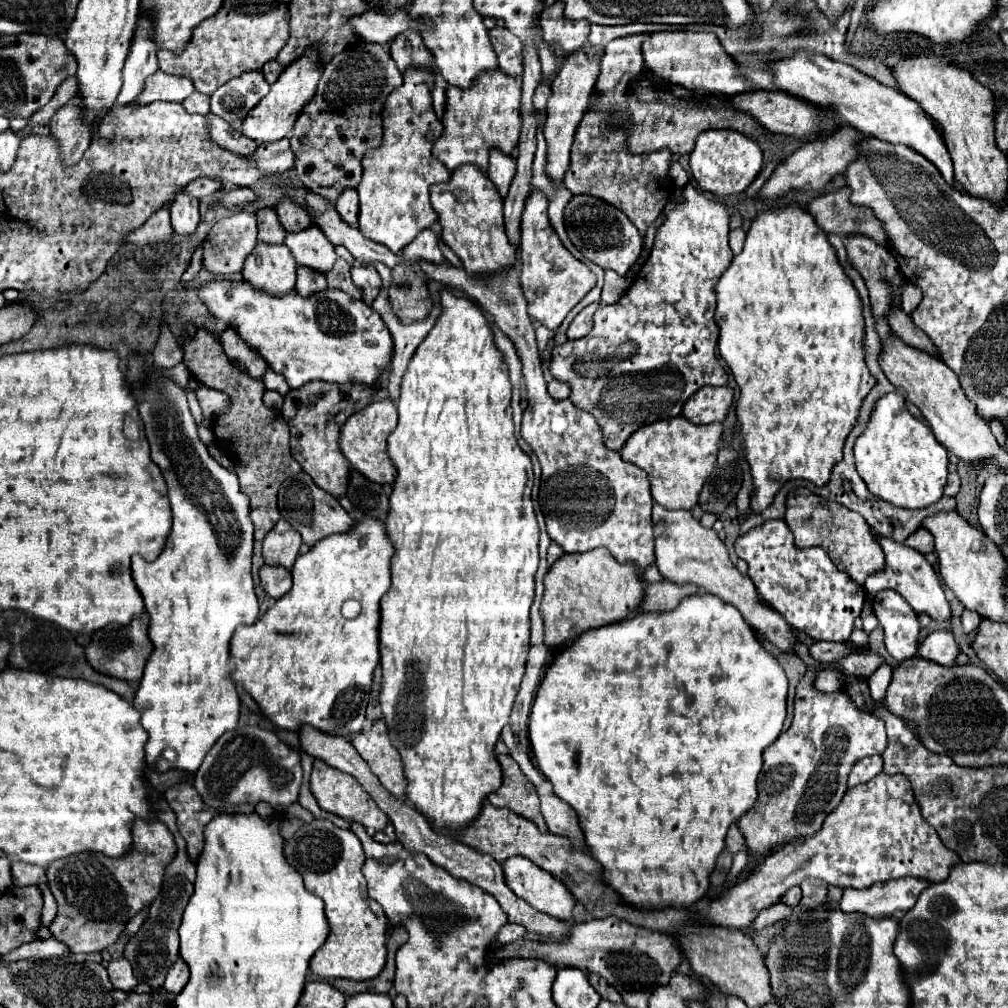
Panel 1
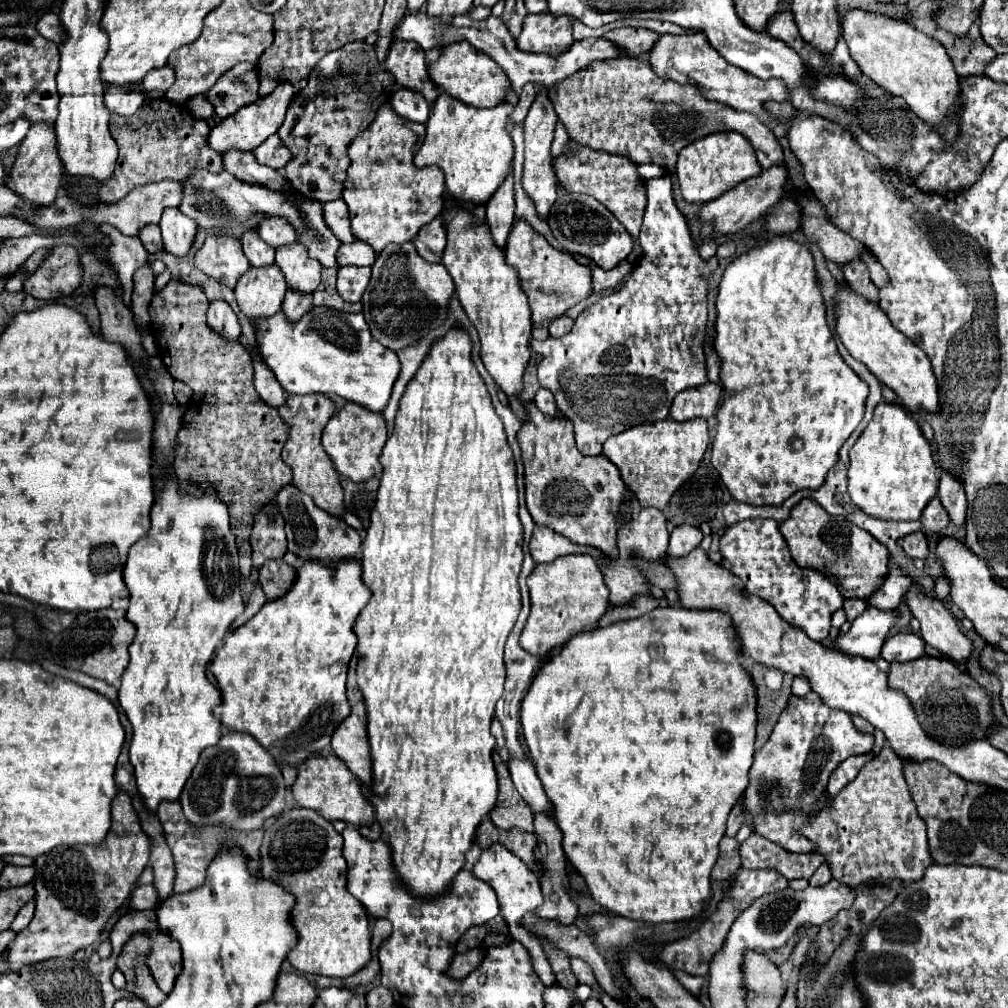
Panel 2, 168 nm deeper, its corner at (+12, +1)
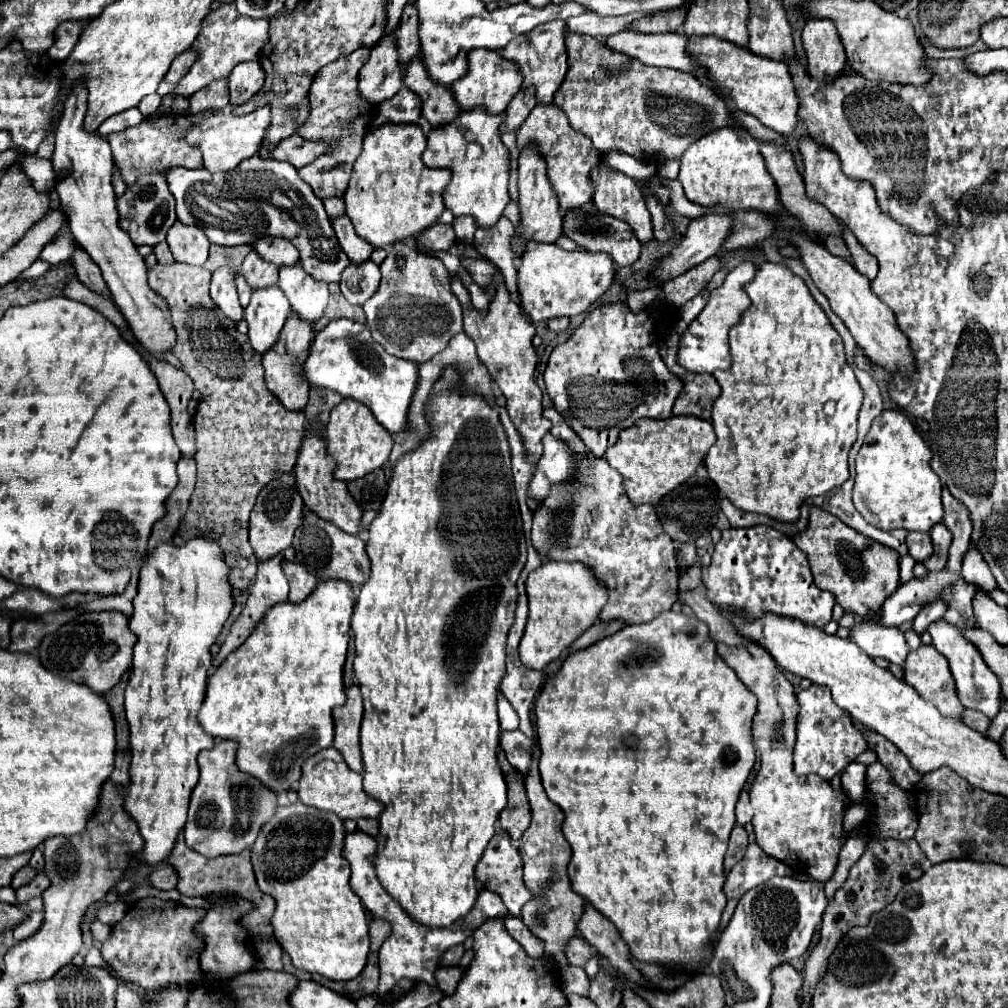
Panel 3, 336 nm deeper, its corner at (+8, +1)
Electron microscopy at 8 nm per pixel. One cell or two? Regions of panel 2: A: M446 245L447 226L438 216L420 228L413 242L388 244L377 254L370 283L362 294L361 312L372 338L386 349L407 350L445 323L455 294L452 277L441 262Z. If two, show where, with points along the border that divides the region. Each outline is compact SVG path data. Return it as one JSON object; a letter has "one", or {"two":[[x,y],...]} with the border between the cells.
{"A":{"two":[[413,242],[415,250],[424,259],[430,262],[441,262]]}}

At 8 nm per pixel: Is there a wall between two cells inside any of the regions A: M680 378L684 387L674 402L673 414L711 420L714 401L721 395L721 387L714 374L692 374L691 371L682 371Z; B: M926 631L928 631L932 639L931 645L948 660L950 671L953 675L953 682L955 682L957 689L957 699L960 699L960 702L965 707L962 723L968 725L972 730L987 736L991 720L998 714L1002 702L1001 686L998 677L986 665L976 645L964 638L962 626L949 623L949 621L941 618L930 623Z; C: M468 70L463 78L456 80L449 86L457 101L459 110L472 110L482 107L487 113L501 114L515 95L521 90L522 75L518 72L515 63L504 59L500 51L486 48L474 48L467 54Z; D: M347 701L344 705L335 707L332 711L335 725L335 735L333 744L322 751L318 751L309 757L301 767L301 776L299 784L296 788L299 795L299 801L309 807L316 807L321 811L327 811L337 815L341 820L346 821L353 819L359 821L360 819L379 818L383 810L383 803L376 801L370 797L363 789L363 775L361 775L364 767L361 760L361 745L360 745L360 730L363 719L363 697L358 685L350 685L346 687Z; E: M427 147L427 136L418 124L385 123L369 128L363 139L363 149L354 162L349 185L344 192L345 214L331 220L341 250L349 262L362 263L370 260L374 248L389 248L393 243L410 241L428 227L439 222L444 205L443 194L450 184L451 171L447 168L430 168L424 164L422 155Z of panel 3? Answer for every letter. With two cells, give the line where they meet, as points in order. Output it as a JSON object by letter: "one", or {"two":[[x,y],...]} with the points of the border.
{"A":"one","B":{"two":[[965,709],[971,708],[980,711],[990,720]]},"C":"one","D":{"two":[[330,746],[341,755],[343,760],[353,770],[360,773]]},"E":{"two":[[345,213],[351,221],[353,229],[375,247]]}}

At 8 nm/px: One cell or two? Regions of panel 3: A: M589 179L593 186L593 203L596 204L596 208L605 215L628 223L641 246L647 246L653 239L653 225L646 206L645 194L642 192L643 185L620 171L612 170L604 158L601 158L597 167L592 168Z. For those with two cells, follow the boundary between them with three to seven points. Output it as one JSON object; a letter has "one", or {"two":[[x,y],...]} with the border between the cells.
{"A":"one"}

